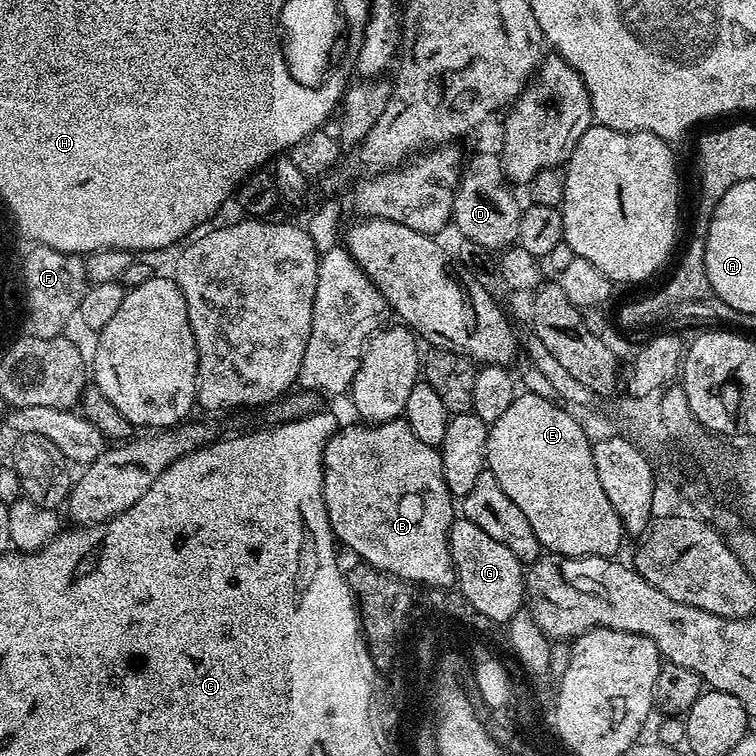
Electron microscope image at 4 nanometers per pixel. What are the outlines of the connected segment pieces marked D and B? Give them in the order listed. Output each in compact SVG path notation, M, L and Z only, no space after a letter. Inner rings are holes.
M495 151L480 152L467 157L460 174L460 185L454 194L452 224L472 246L486 246L486 250L496 254L511 248L518 241L518 226L522 204L516 201L513 185L504 174L504 167Z
M387 420L381 424L371 422L355 422L349 428L333 431L332 437L324 443L324 501L326 514L332 527L333 537L341 545L344 544L353 552L354 557L376 567L378 571L387 572L389 575L408 582L409 585L425 584L425 589L451 589L456 584L456 567L448 549L448 532L452 528L454 519L454 498L446 486L446 478L442 474L442 458L433 445L422 442L414 435L414 430L405 420Z

